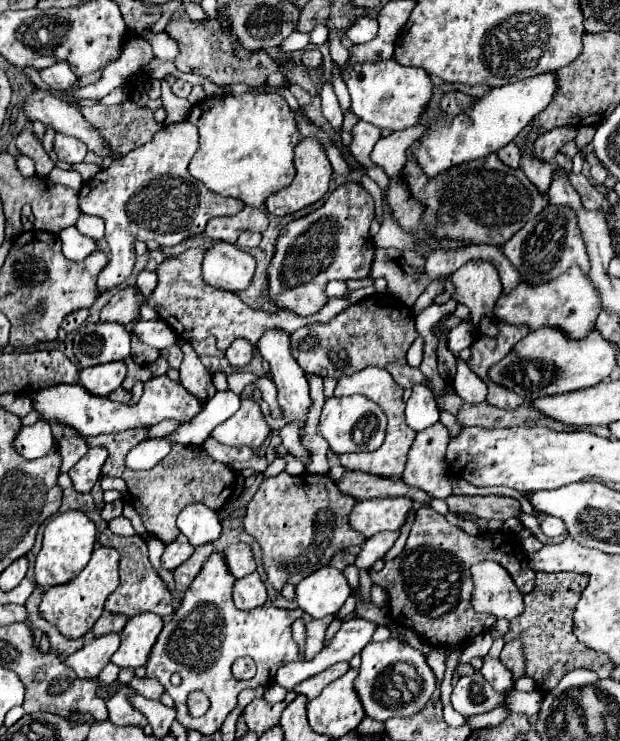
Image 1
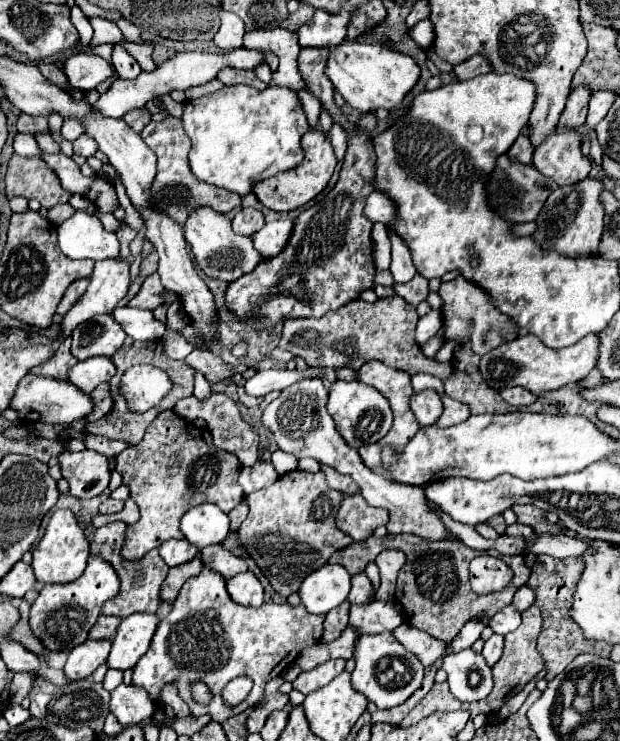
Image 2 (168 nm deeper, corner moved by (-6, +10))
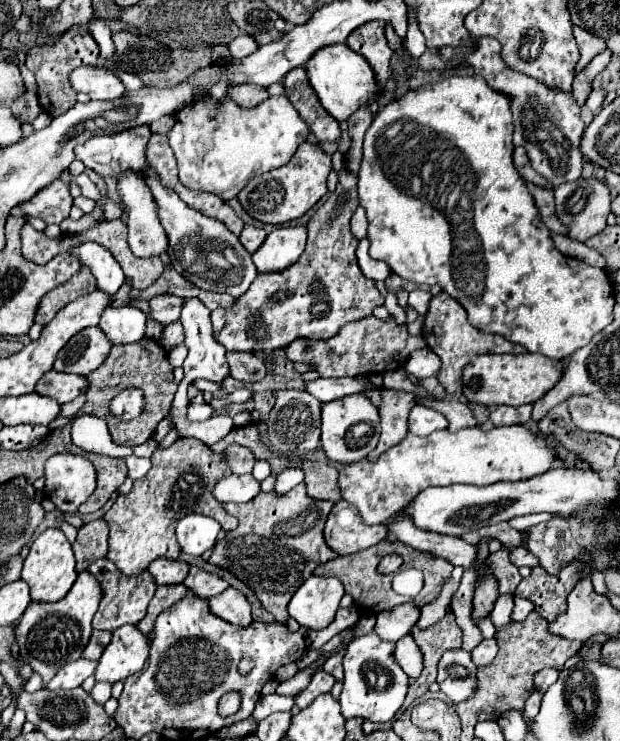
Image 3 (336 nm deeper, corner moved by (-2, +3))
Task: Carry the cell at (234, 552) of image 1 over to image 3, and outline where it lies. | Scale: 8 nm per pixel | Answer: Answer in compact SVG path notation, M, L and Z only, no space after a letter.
M191 565L189 575L185 579L185 585L197 597L203 597L203 599L211 599L211 597L223 593L229 587L229 583L223 577L219 577L215 573L209 573L209 571L203 571L197 565Z

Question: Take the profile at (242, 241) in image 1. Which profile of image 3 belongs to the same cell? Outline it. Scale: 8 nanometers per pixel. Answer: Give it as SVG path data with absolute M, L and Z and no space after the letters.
M303 225L277 227L267 235L257 253L253 253L253 263L261 273L283 271L297 261L299 253L305 249L305 241L307 229Z

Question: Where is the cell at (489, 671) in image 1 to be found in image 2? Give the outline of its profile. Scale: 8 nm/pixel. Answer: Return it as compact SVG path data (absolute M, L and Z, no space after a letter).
M493 634L493 636L485 642L481 654L483 654L483 658L487 660L487 664L493 666L493 664L501 658L501 650L503 650L503 636L501 636L501 634Z

